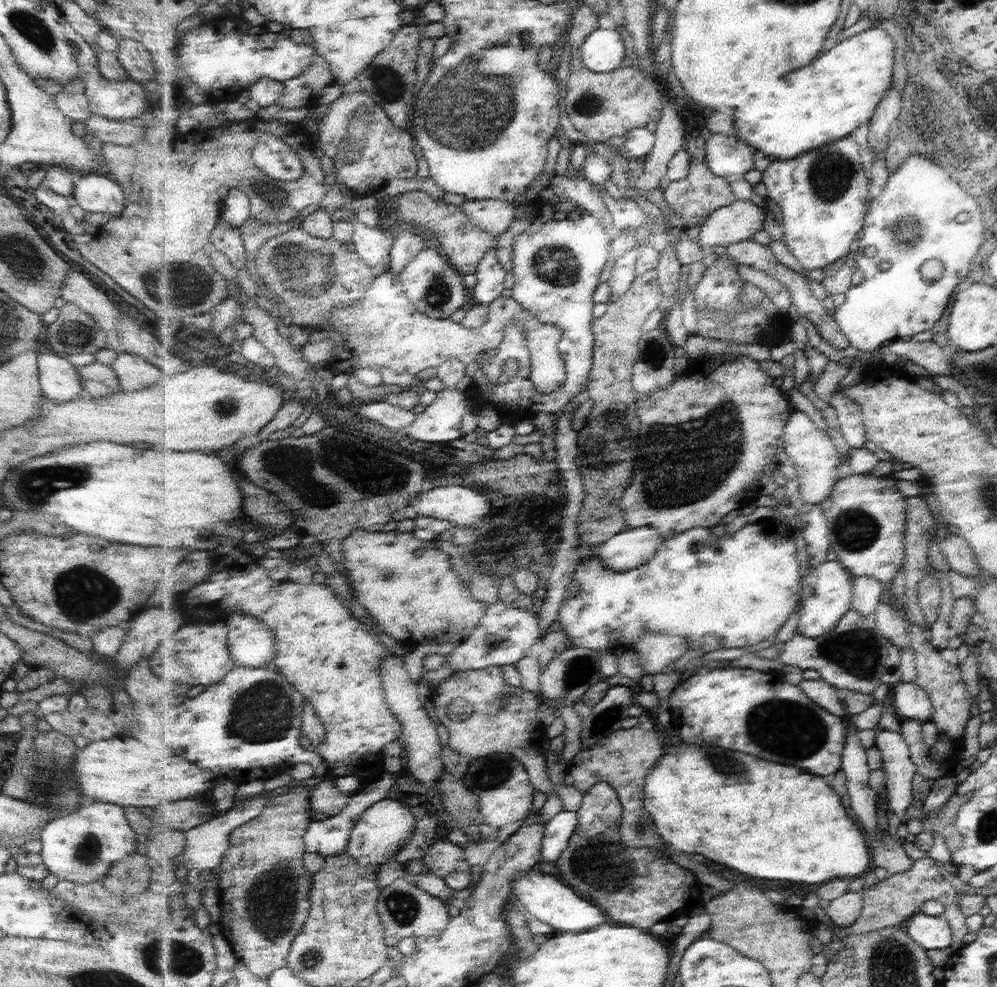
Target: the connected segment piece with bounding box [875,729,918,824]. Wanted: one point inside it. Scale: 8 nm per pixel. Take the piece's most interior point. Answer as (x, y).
(895, 750)

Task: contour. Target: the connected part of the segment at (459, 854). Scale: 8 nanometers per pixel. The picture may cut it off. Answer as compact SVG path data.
M437 841L427 847L424 856L421 858L425 865L435 875L445 878L453 872L470 872L471 864L465 856L464 848L457 844L446 841Z

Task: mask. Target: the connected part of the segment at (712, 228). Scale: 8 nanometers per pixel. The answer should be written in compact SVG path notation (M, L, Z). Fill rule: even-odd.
M737 199L734 204L727 205L714 210L703 222L699 233L699 241L697 242L706 253L720 252L726 246L753 239L757 232L763 230L765 226L765 210L763 207L753 204L751 199Z

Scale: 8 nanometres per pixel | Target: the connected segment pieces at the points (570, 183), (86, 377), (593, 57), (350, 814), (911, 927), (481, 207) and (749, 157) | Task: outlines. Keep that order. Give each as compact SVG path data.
M554 175L551 178L549 186L560 199L571 199L577 202L580 209L589 212L595 218L599 219L607 230L615 231L615 220L612 212L609 210L606 199L600 194L600 188L603 185L594 184L583 175L575 178L567 178L565 175Z
M97 361L75 367L82 391L89 398L101 398L119 392L118 381L109 365Z
M598 28L581 46L586 67L593 72L613 72L623 67L625 58L625 33L615 29Z
M385 772L375 783L369 786L368 789L361 791L363 794L357 794L355 800L351 800L339 815L327 817L323 821L314 821L309 826L309 829L307 829L307 833L305 833L304 841L306 852L313 852L325 858L347 852L351 832L353 831L353 827L355 827L355 821L357 821L367 809L387 799L387 796L389 796L391 790L393 790L393 786L395 786L393 775L393 773Z
M919 913L905 920L901 928L927 950L943 950L953 944L951 926L943 917Z
M497 198L465 200L460 207L477 226L500 238L514 226L518 213L515 204Z
M711 133L706 140L708 167L720 177L736 179L756 167L758 150L737 136Z

